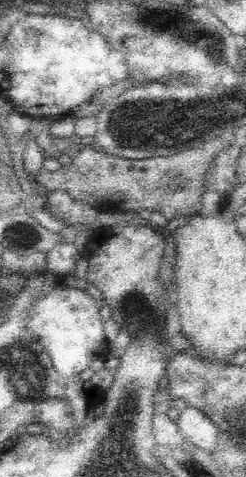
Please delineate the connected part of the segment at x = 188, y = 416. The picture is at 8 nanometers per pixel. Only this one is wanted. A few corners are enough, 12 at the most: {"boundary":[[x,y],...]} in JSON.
{"boundary":[[187,406],[176,420],[191,445],[211,452],[218,427]]}

